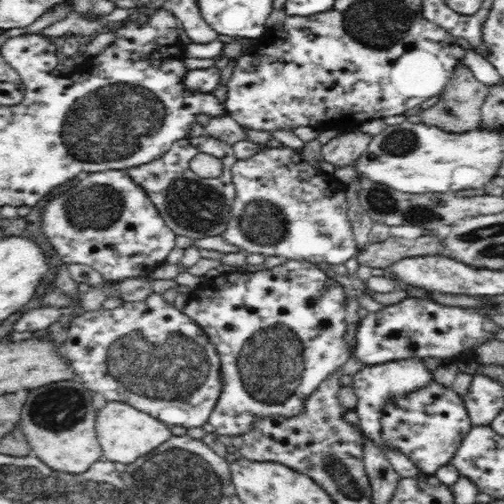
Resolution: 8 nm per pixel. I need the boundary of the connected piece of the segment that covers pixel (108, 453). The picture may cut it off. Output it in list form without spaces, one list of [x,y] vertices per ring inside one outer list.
[[[108,401],[97,411],[95,431],[100,443],[104,458],[113,463],[121,462],[125,465],[134,463],[140,456],[144,456],[153,448],[166,442],[170,434],[170,426],[142,412],[129,404],[118,401]]]

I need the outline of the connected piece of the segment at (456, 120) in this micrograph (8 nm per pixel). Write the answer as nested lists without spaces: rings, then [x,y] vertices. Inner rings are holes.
[[[460,63],[455,66],[453,75],[448,79],[444,90],[439,94],[438,103],[420,112],[422,124],[436,126],[446,130],[446,132],[456,134],[476,130],[481,124],[481,107],[488,96],[488,91],[489,86],[476,79],[468,65]]]

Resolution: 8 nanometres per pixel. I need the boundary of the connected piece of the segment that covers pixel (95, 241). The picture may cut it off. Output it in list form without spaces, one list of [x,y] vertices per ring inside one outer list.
[[[106,170],[83,174],[80,182],[68,192],[52,197],[41,214],[43,234],[62,259],[65,266],[83,264],[91,266],[105,281],[120,282],[127,278],[150,277],[158,265],[164,263],[176,247],[177,234],[166,224],[156,205],[126,170]]]

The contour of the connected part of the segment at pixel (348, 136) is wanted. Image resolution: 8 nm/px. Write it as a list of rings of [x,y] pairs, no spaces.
[[[356,129],[351,132],[343,130],[328,144],[322,145],[322,156],[324,161],[333,164],[335,168],[349,166],[366,152],[370,140],[373,140],[372,136]]]

